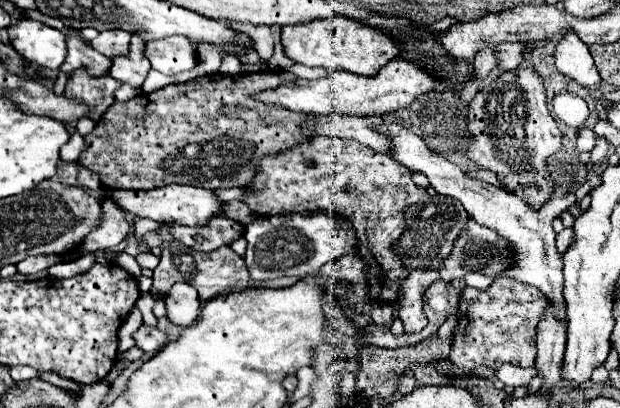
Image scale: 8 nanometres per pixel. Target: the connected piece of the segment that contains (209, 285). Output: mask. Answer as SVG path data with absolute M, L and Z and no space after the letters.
M175 240L161 250L161 262L153 270L153 286L149 292L155 300L167 300L171 286L177 282L187 282L187 284L195 286L199 292L201 304L205 304L207 300L221 296L221 294L229 294L229 292L237 292L237 290L245 290L245 288L287 288L287 286L293 286L297 280L295 278L275 278L275 280L255 282L249 276L243 258L237 254L233 256L233 250L229 246L221 246L213 252L203 254L203 252L195 252Z

